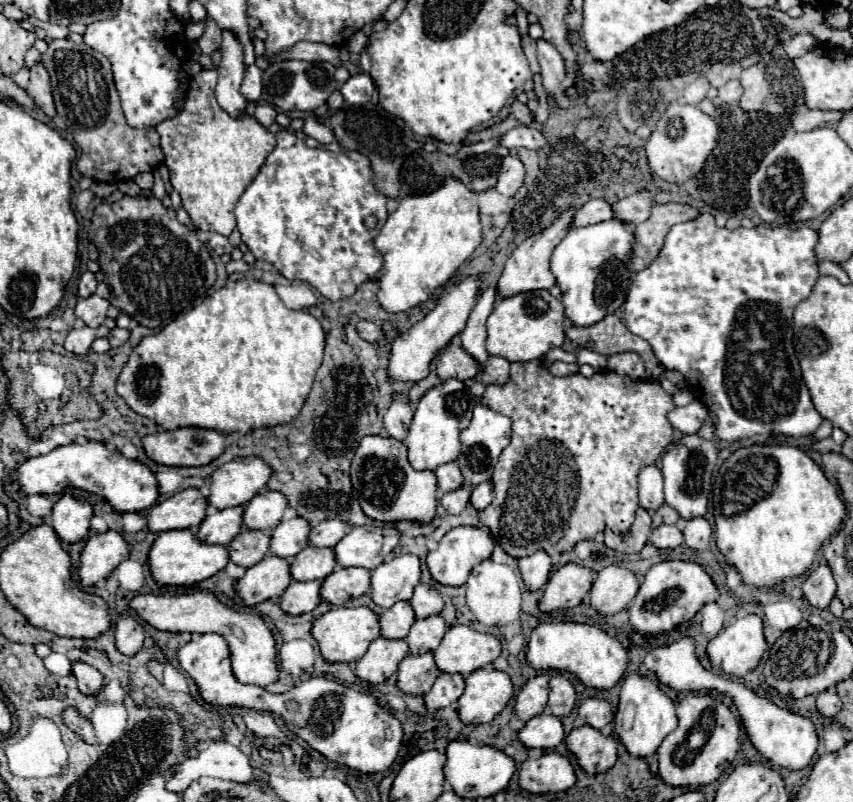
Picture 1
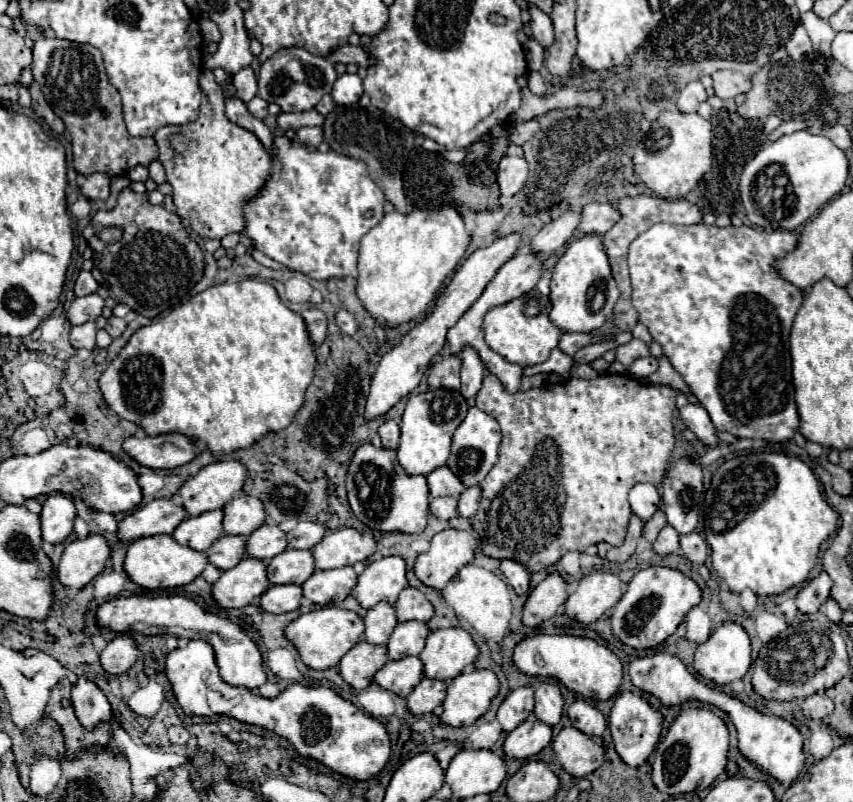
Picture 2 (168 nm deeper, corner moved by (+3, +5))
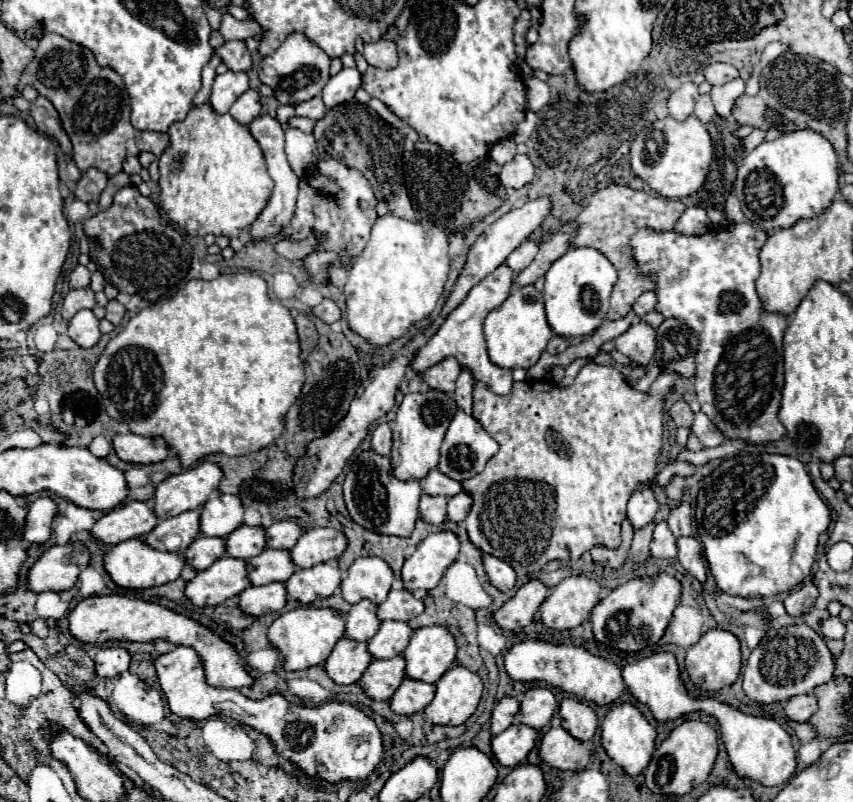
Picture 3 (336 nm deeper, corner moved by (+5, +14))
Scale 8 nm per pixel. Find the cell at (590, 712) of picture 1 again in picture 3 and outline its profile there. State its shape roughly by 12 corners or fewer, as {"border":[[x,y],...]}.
{"border":[[561,702],[561,726],[587,742],[597,730],[597,714],[585,702]]}

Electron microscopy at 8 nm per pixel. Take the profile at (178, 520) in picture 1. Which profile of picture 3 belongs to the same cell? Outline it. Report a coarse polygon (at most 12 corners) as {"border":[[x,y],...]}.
{"border":[[129,502],[91,528],[115,546],[143,538],[159,520],[147,502]]}

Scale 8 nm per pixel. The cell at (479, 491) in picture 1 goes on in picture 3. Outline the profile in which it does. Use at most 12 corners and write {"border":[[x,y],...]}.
{"border":[[459,492],[449,498],[447,520],[463,522],[471,508],[471,496]]}

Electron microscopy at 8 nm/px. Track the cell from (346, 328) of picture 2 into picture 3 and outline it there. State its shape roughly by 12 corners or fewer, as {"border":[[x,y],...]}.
{"border":[[323,300],[311,308],[315,318],[337,322],[341,312],[333,300]]}

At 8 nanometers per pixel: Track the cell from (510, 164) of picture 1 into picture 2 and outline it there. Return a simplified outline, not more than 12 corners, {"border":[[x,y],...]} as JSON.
{"border":[[505,155],[497,171],[501,195],[513,197],[527,181],[527,161]]}

